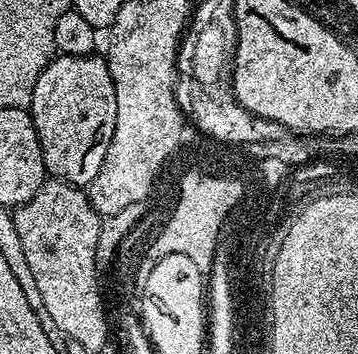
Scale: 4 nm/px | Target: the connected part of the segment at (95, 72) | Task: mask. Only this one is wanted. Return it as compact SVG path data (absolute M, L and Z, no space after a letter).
M89 55L86 57L53 56L52 62L45 67L42 75L38 75L38 83L34 83L34 95L32 96L30 112L34 119L34 131L38 131L38 143L42 147L42 159L44 160L45 170L55 180L69 181L72 185L87 187L94 179L94 175L98 175L98 171L102 167L102 159L106 159L106 147L110 147L110 139L114 135L116 120L118 119L118 99L114 95L114 79L110 79L110 67L107 60L100 55Z

